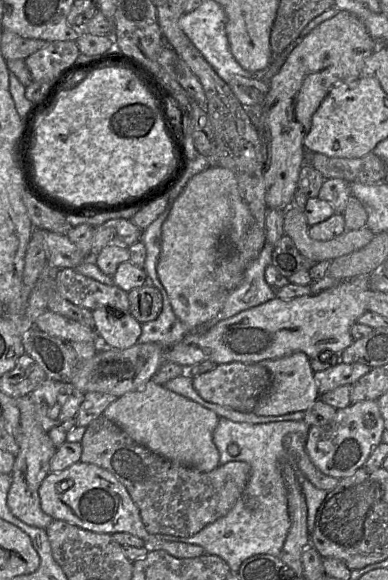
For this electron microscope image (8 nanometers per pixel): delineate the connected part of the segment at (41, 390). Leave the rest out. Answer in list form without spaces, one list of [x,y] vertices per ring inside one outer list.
[[[47,378],[29,393],[29,397],[38,423],[48,433],[53,427],[76,416],[84,394],[69,382]]]

